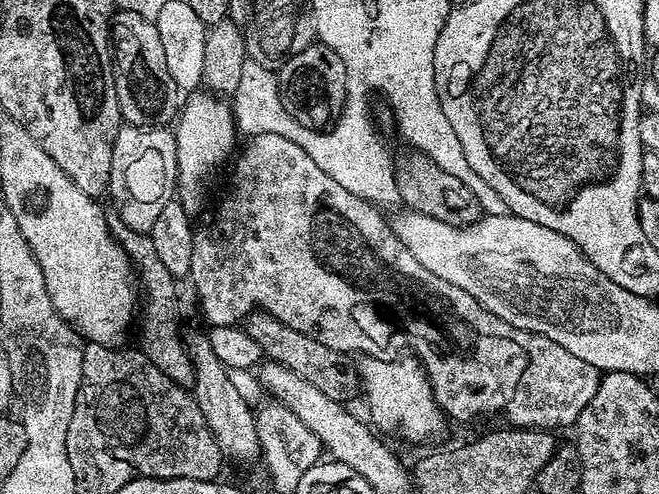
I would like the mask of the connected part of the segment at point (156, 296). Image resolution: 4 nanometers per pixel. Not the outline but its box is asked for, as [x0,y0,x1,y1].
[114,223,196,386]

